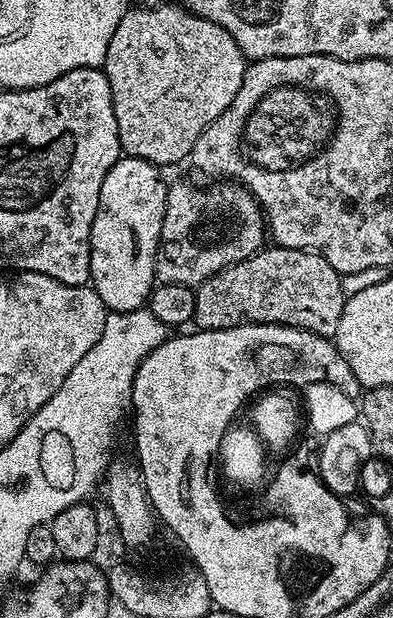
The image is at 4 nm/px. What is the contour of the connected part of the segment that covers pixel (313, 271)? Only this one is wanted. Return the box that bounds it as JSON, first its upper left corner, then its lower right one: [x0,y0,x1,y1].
[192,247,345,338]

